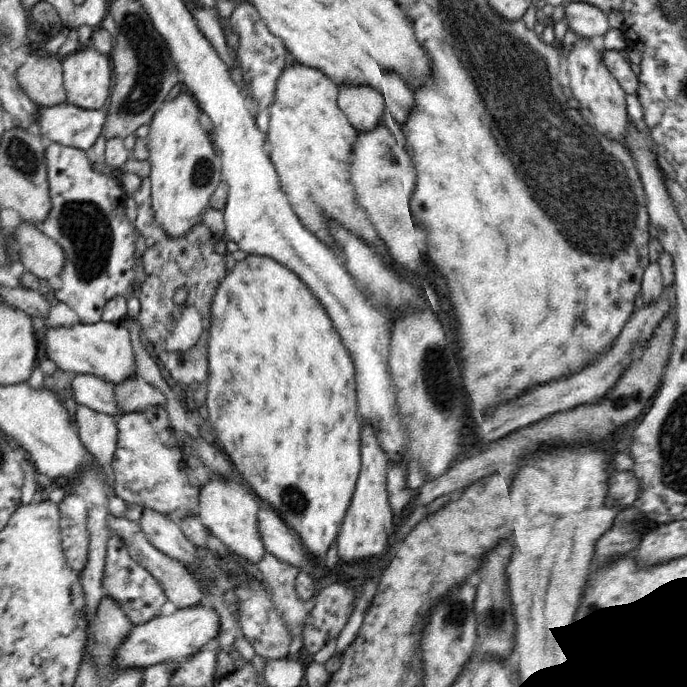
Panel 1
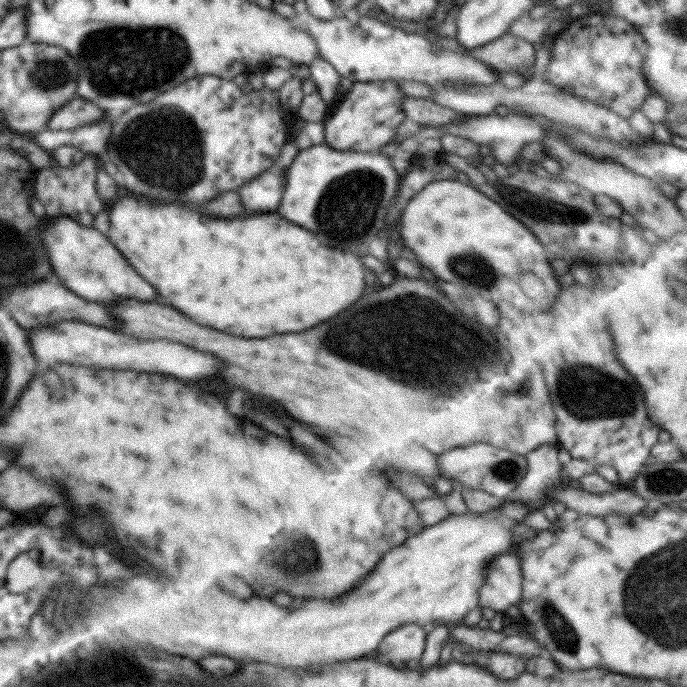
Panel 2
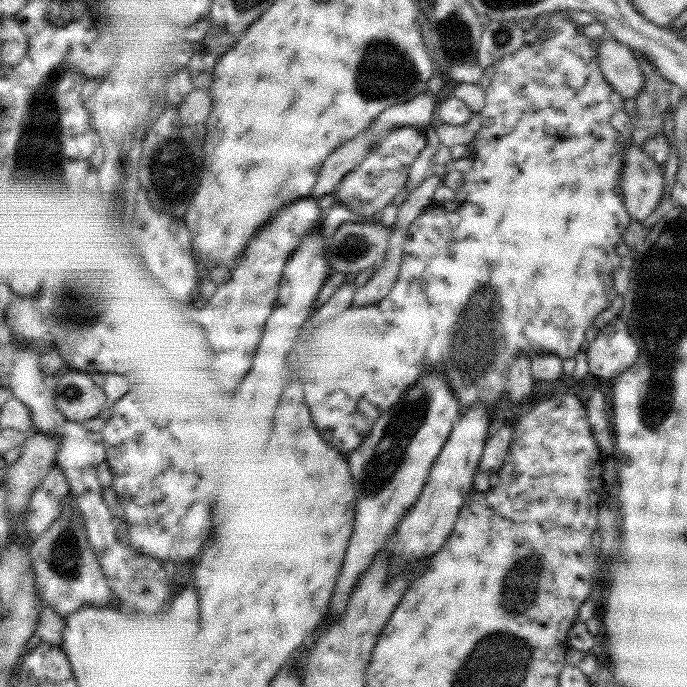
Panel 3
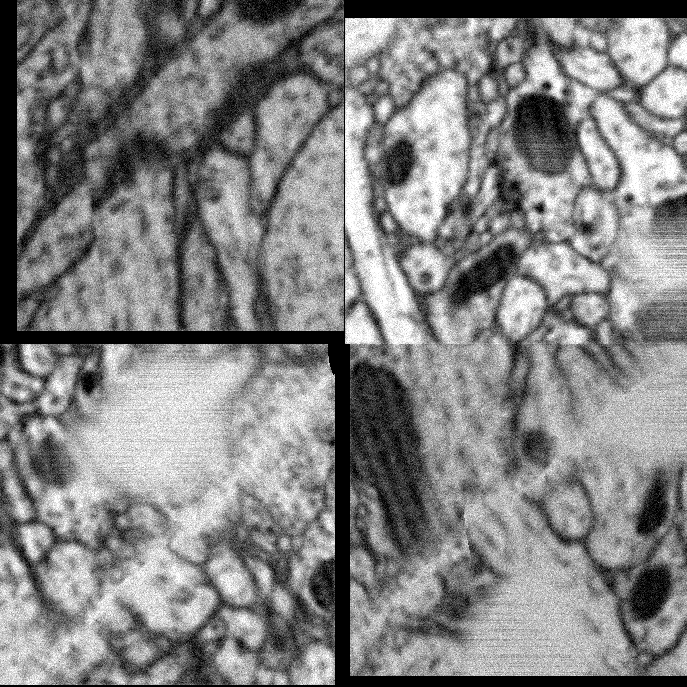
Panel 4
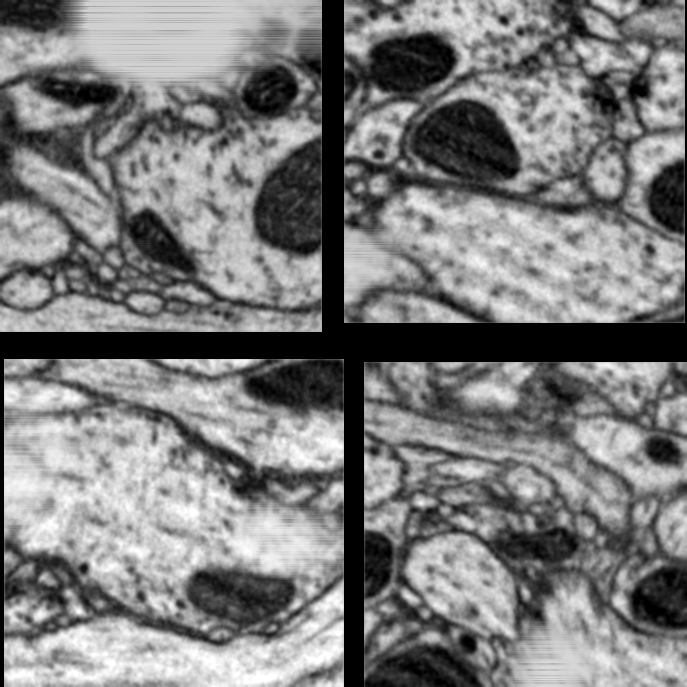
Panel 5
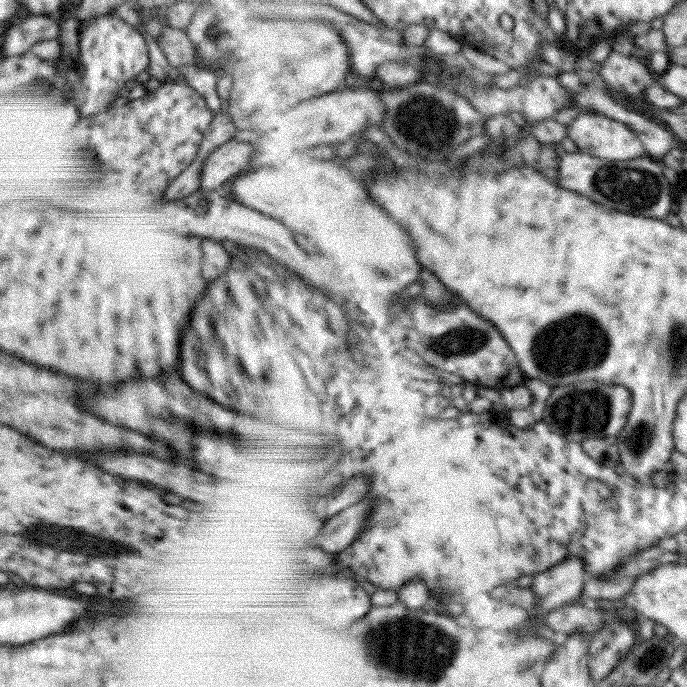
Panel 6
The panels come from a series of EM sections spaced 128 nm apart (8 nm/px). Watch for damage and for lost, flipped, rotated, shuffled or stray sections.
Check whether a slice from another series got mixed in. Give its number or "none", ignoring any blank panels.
none

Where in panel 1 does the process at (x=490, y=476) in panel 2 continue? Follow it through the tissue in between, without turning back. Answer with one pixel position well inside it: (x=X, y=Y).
(x=363, y=106)

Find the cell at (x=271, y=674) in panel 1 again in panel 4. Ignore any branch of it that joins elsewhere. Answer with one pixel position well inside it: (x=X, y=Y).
(x=17, y=385)

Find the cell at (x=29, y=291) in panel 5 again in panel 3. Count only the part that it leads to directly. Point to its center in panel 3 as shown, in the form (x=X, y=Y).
(x=613, y=351)

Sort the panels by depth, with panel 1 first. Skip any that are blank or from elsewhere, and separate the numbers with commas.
1, 4, 2, 5, 6, 3

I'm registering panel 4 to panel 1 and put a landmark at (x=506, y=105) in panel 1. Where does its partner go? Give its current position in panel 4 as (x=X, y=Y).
(x=420, y=524)

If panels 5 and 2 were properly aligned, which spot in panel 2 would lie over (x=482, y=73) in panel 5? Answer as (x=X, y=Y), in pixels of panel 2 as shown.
(x=197, y=79)

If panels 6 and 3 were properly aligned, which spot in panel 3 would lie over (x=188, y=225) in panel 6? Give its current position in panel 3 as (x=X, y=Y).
(x=261, y=401)

